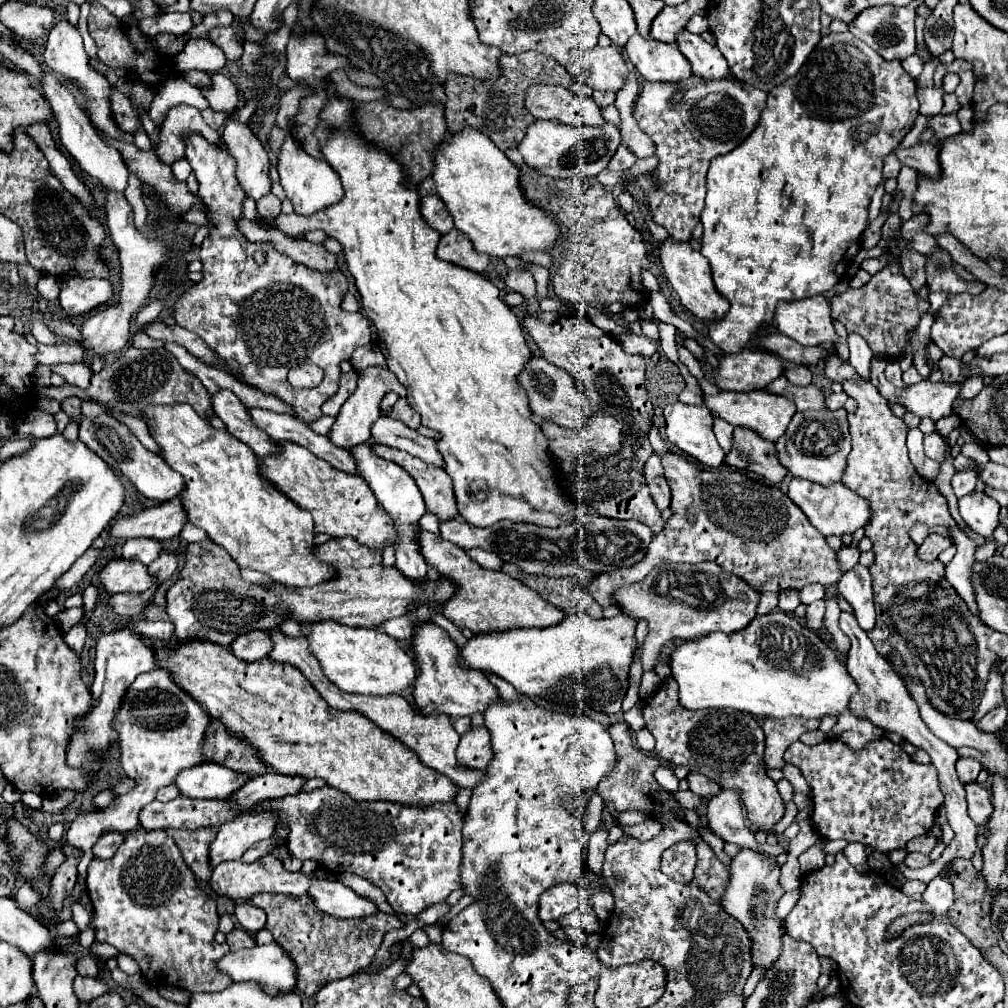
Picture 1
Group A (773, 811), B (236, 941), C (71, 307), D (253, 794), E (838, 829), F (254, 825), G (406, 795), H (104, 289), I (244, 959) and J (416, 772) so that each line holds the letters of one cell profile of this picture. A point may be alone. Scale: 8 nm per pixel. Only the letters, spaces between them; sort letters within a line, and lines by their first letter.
A
B
C H
D
E
F
G J
I

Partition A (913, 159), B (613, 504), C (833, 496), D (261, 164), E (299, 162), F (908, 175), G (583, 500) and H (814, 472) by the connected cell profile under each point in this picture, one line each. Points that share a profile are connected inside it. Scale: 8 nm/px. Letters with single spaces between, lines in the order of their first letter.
A
B G
C
D
E
F
H

